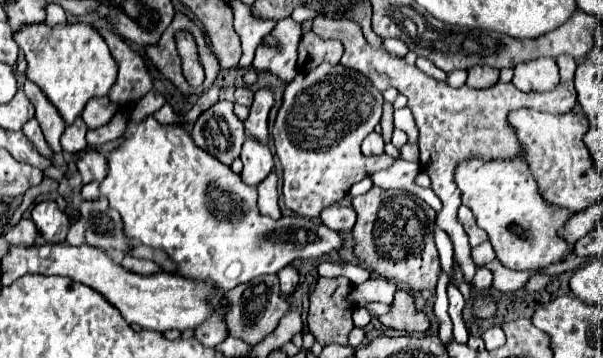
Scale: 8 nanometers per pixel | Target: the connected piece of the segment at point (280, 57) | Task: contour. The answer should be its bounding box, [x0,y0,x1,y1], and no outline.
[252,18,302,82]

